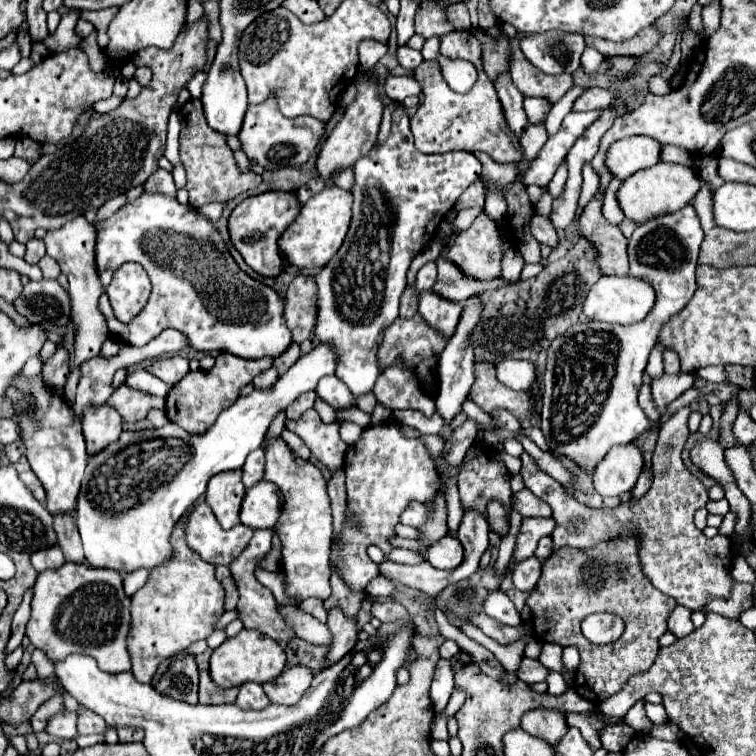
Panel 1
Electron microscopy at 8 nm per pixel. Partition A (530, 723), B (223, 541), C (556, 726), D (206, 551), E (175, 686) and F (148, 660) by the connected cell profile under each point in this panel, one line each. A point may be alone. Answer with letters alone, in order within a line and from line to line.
A C
B D
E
F

